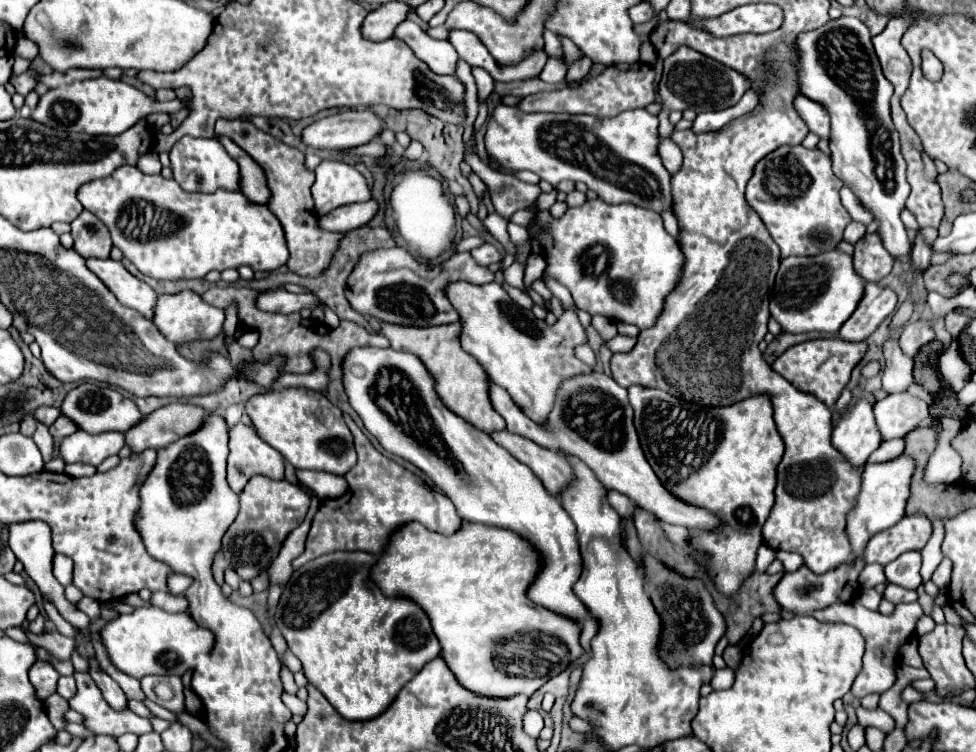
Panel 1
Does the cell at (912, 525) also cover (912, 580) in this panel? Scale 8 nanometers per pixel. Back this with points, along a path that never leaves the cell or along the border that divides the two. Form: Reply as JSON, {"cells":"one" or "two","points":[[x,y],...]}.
{"cells":"two","points":[[884,567],[886,567],[886,564],[892,562],[892,560],[896,560],[896,558],[898,558],[900,554],[912,550],[921,551]]}

